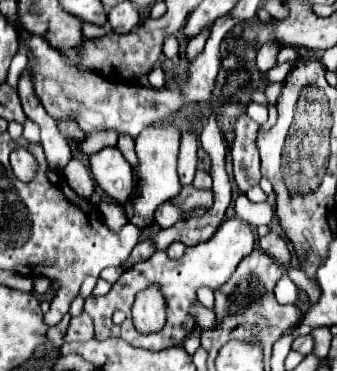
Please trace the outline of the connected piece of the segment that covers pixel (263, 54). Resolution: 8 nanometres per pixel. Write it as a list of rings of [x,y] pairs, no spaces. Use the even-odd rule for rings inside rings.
[[[264,45],[264,47],[258,49],[258,53],[256,53],[256,67],[258,67],[260,73],[266,73],[268,69],[272,69],[276,65],[274,57],[276,57],[278,49],[280,49],[280,45]]]

